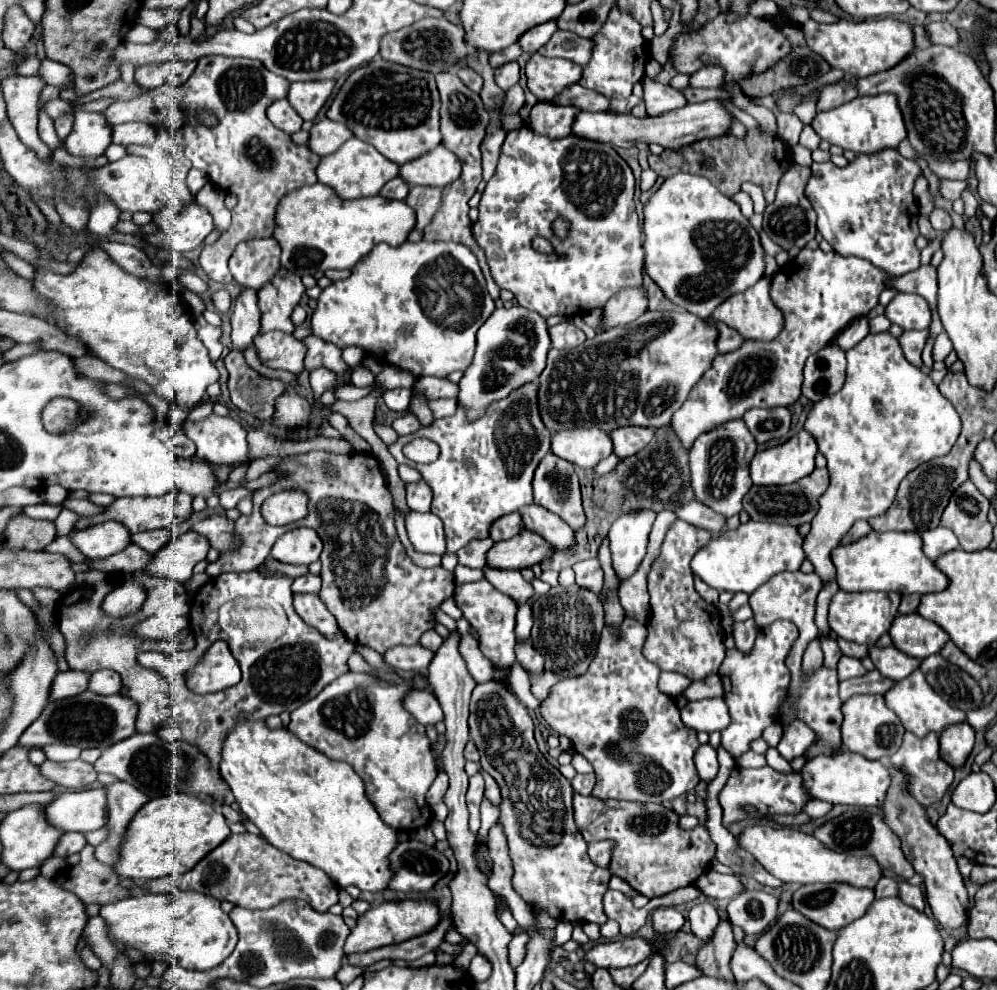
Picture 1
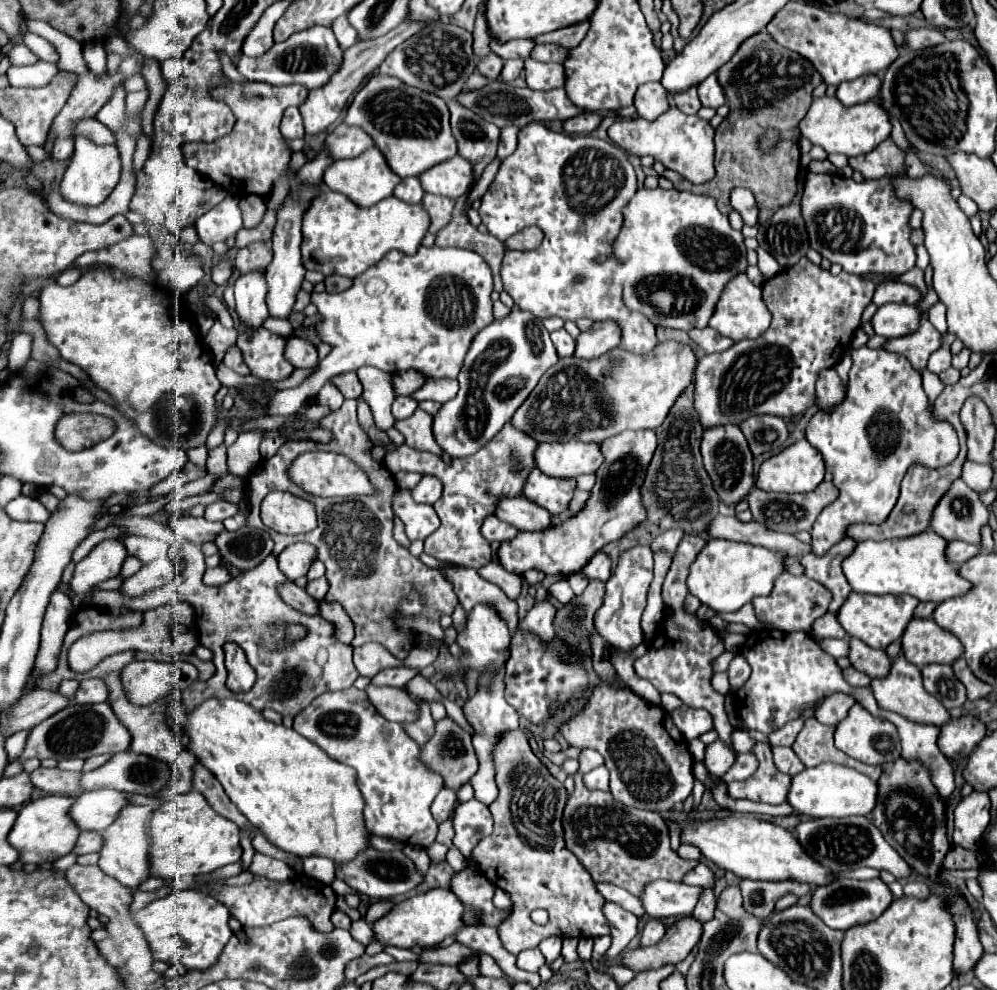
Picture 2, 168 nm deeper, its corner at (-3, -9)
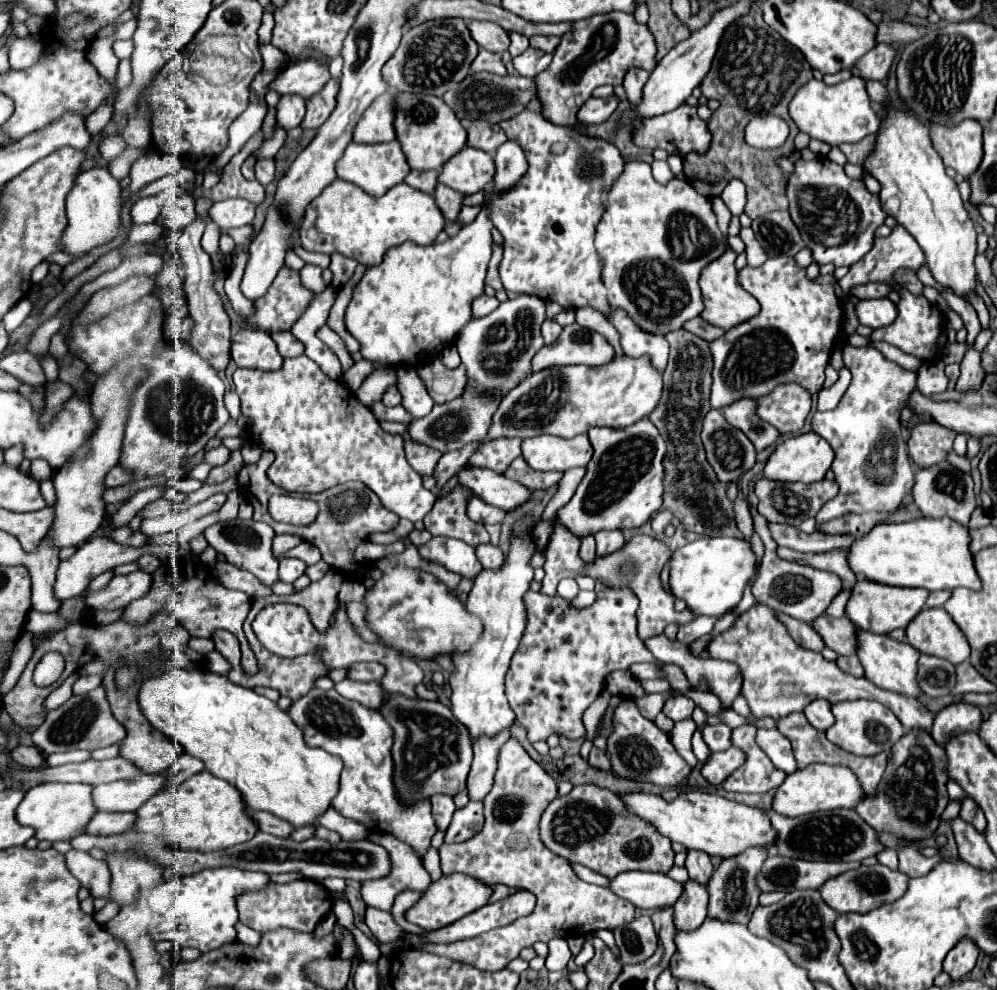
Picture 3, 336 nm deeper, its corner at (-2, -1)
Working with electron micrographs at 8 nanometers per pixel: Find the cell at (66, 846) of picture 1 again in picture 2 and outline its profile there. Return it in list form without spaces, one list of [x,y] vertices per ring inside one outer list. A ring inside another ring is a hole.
[[[80,833],[78,843],[74,847],[76,855],[84,855],[84,853],[92,853],[92,851],[100,851],[104,845],[102,835],[100,833]]]

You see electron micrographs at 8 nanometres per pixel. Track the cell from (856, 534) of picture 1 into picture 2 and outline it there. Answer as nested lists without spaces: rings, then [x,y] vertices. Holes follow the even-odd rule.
[[[844,537],[840,543],[836,543],[826,555],[818,557],[814,553],[808,553],[800,559],[800,565],[804,567],[804,573],[822,583],[824,587],[828,587],[834,595],[832,603],[830,603],[830,611],[838,611],[842,607],[842,603],[846,601],[846,597],[852,593],[850,585],[846,583],[846,577],[842,571],[841,563],[846,555],[850,555],[854,551],[856,543],[850,537]]]

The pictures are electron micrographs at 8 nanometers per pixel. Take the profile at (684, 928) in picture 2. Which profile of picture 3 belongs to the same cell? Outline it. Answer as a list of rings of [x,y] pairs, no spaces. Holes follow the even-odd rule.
[[[687,881],[685,893],[679,897],[677,905],[673,905],[673,921],[677,931],[693,931],[707,919],[707,887]]]

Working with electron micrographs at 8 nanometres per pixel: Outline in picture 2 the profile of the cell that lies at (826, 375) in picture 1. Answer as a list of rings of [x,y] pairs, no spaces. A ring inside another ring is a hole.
[[[824,369],[818,377],[818,383],[816,383],[816,405],[820,409],[824,407],[830,407],[830,405],[840,405],[846,397],[846,391],[842,387],[842,379],[838,377],[836,369]]]

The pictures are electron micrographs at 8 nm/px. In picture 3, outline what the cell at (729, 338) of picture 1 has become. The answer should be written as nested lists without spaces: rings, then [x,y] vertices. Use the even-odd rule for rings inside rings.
[[[695,317],[695,319],[687,321],[687,323],[683,325],[683,329],[691,331],[693,335],[697,335],[697,337],[701,337],[701,339],[705,339],[705,341],[715,341],[717,337],[723,337],[723,333],[725,333],[721,327],[715,327],[715,325],[711,325],[711,323],[703,321],[701,317]]]

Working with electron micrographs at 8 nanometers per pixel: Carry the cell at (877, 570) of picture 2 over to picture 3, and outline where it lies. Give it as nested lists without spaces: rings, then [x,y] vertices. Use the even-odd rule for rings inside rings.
[[[919,517],[905,523],[873,527],[867,535],[853,541],[847,563],[857,577],[885,585],[923,587],[927,591],[955,587],[967,587],[973,591],[981,589],[981,581],[973,567],[973,555],[969,551],[969,529],[949,519]]]

